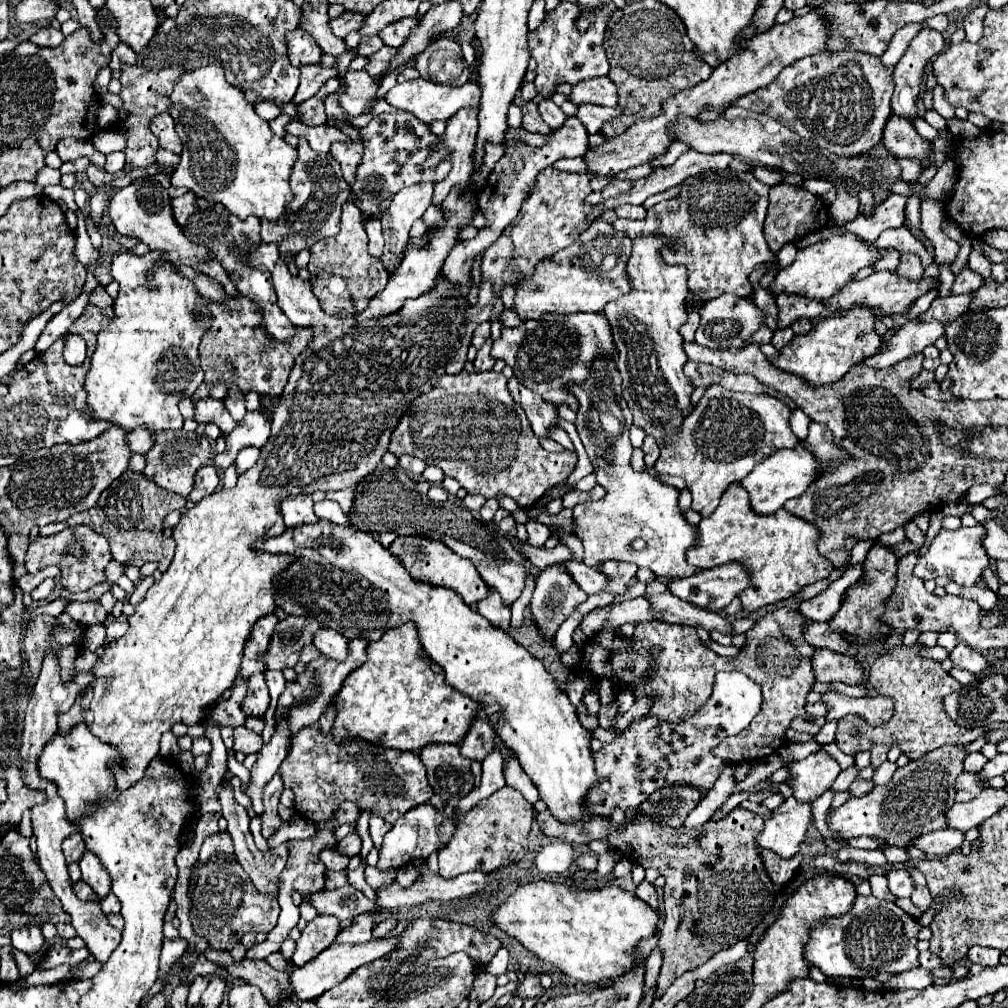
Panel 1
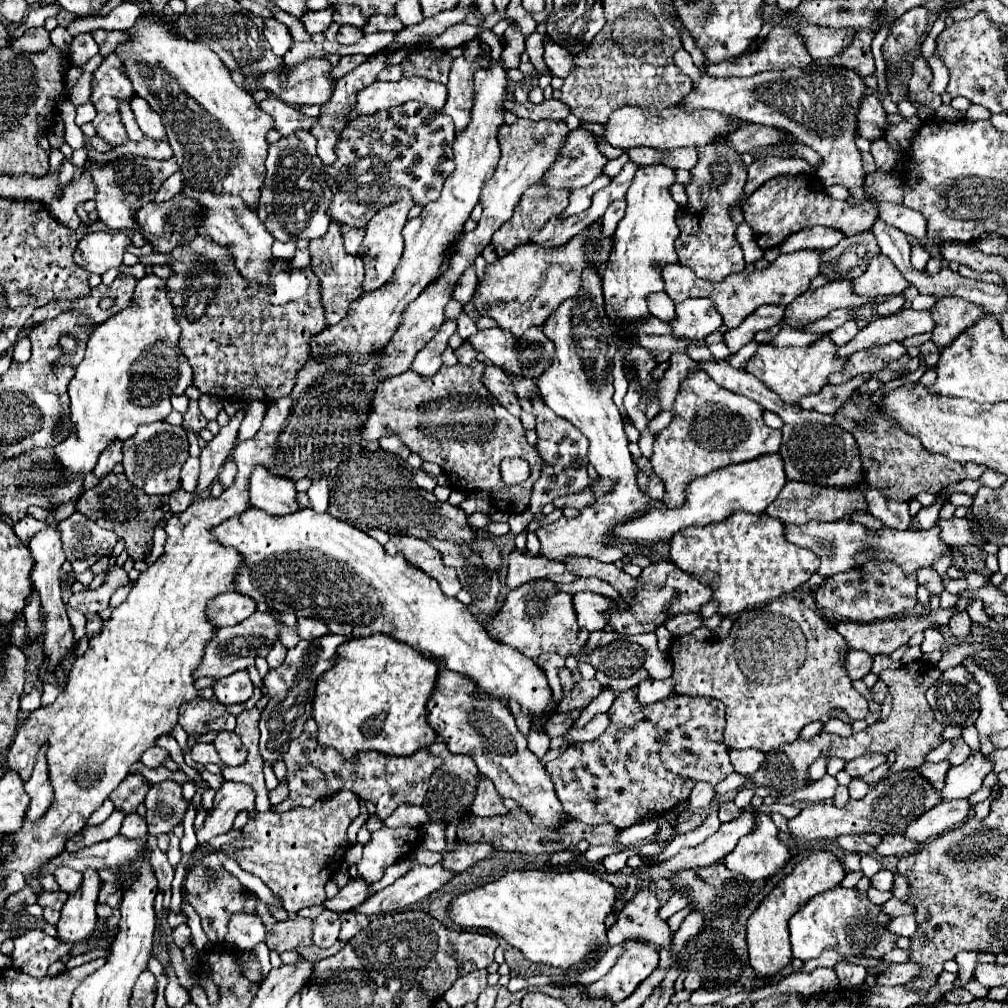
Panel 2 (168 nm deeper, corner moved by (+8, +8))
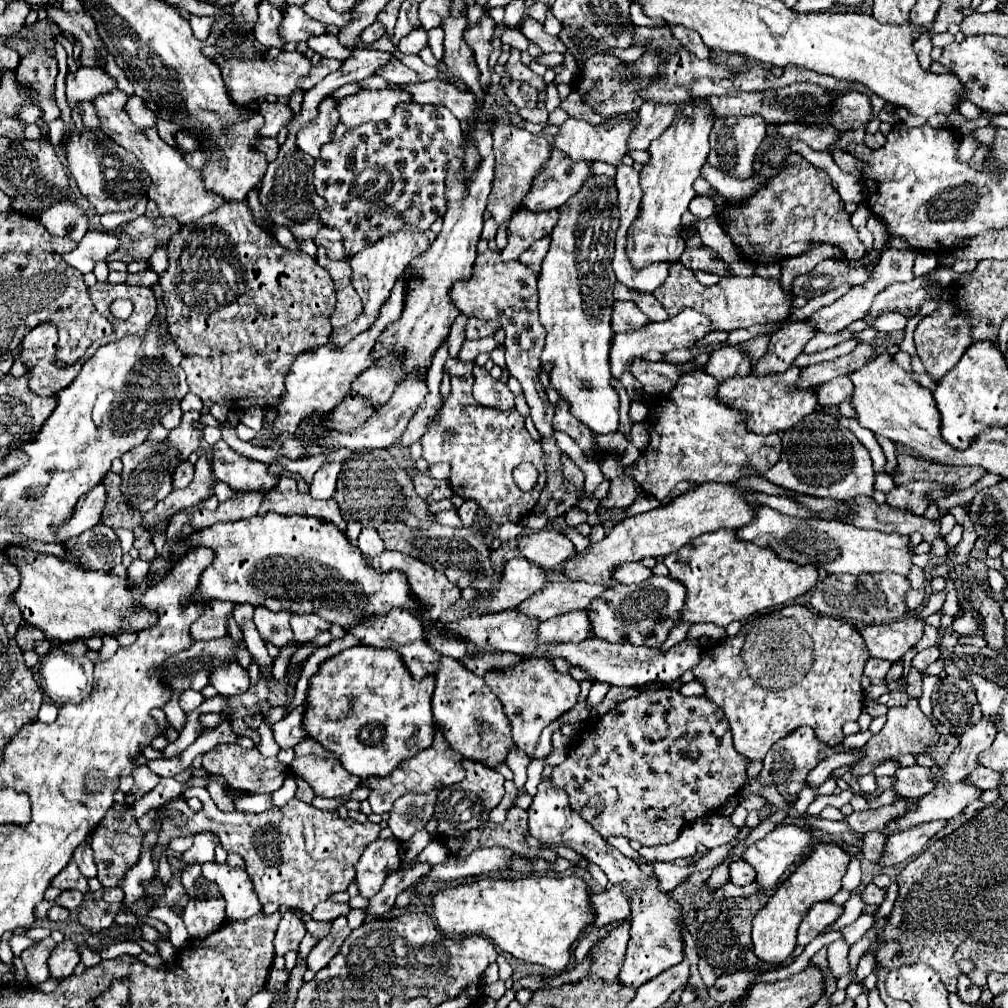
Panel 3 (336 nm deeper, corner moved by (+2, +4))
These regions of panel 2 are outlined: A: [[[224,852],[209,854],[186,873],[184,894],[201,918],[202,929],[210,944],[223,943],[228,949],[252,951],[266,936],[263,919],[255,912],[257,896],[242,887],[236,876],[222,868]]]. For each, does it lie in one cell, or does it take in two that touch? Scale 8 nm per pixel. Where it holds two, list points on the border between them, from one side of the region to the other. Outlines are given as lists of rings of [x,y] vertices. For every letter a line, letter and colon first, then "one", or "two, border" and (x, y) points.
A: two, border (255, 912), (235, 911), (228, 918), (223, 942)

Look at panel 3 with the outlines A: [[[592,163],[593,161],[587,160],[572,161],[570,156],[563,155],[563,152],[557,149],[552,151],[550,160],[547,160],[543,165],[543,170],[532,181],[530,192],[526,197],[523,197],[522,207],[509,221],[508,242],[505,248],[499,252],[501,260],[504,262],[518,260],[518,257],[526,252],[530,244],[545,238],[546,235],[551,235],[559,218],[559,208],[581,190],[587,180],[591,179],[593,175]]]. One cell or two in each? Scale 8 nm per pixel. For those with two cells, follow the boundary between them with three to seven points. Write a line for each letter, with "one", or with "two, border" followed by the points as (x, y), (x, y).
A: two, border (522, 207), (524, 206), (528, 210), (533, 211), (558, 209)

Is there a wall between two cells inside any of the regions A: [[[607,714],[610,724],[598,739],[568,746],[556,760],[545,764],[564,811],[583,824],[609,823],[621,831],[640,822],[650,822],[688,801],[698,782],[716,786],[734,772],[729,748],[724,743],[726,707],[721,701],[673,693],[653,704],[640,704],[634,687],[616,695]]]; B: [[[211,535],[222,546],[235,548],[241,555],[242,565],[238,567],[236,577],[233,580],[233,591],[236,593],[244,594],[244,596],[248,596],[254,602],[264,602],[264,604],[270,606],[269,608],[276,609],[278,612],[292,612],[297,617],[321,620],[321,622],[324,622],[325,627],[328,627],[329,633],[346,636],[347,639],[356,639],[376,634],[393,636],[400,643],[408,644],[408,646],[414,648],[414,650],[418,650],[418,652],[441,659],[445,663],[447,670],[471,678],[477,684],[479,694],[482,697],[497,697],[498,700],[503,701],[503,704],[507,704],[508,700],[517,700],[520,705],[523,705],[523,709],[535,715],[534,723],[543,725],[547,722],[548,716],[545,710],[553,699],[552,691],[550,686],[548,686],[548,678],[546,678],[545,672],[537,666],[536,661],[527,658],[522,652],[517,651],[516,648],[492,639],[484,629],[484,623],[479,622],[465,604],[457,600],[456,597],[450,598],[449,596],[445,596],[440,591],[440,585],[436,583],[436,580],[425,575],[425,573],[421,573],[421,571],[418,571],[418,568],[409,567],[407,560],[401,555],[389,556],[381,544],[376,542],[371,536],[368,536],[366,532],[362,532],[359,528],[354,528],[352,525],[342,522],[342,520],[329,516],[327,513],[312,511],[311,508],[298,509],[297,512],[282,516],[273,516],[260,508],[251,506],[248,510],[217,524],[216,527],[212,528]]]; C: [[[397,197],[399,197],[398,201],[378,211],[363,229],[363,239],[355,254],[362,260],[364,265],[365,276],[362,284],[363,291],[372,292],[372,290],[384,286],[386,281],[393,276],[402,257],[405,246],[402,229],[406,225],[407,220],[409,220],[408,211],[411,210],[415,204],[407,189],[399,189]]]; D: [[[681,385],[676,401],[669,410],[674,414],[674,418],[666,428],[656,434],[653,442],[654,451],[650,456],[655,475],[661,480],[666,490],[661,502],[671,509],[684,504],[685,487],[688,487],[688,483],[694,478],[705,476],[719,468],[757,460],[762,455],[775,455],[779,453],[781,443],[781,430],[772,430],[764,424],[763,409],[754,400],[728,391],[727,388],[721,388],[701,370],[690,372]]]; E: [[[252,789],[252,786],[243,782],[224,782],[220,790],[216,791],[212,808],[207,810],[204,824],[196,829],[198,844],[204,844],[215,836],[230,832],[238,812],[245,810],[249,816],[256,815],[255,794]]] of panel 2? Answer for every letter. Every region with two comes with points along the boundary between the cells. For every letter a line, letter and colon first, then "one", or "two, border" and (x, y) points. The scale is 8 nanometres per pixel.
A: one
B: one
C: one
D: one
E: one

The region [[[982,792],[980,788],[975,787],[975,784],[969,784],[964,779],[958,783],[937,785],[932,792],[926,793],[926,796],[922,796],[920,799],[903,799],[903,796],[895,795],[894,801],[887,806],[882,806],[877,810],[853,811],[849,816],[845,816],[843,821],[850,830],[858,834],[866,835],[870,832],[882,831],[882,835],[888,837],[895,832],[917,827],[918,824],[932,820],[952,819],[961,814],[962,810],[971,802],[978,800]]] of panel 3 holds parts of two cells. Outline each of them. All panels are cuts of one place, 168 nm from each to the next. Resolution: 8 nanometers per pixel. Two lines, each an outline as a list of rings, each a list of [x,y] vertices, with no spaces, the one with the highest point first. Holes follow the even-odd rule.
[[[966,779],[944,786],[937,785],[932,792],[918,799],[918,804],[910,812],[890,821],[886,828],[881,829],[882,835],[888,837],[932,820],[952,819],[961,814],[971,802],[978,800],[982,792],[975,784],[967,783]]]
[[[895,795],[894,801],[887,806],[877,810],[853,811],[849,816],[845,816],[843,821],[850,830],[866,835],[886,828],[890,821],[897,820],[903,814],[910,812],[917,804],[918,799],[903,799],[903,796]]]

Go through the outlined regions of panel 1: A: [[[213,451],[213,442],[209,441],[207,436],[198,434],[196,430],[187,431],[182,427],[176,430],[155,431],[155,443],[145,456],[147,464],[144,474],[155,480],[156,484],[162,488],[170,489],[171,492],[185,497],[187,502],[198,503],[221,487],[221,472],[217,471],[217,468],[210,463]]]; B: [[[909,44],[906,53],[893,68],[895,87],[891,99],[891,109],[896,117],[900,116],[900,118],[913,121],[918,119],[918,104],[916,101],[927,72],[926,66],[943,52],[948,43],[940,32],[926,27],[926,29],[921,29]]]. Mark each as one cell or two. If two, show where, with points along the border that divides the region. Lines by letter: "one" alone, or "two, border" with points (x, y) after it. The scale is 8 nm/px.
A: two, border (209, 463), (205, 463), (194, 474), (193, 485), (184, 496)
B: one

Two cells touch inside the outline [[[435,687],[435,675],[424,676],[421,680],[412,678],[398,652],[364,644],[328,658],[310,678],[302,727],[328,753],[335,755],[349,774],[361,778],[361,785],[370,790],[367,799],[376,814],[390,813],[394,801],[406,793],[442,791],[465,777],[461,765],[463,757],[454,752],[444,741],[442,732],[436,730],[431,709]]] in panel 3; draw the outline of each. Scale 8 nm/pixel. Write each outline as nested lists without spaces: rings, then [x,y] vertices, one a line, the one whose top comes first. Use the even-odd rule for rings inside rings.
[[[359,644],[322,662],[316,675],[310,678],[302,727],[328,753],[335,755],[349,774],[361,779],[390,776],[402,762],[433,744],[436,727],[431,701],[435,687],[435,675],[421,680],[412,678],[398,652]]]
[[[436,730],[436,735],[430,748],[425,748],[419,755],[409,758],[408,761],[402,762],[396,771],[392,771],[390,776],[382,778],[366,777],[361,779],[361,785],[368,787],[370,795],[368,802],[372,806],[372,812],[382,815],[385,812],[390,813],[394,807],[394,801],[406,793],[430,793],[432,791],[442,791],[461,782],[465,777],[465,770],[462,769],[461,760],[463,757],[444,741],[442,732]]]

